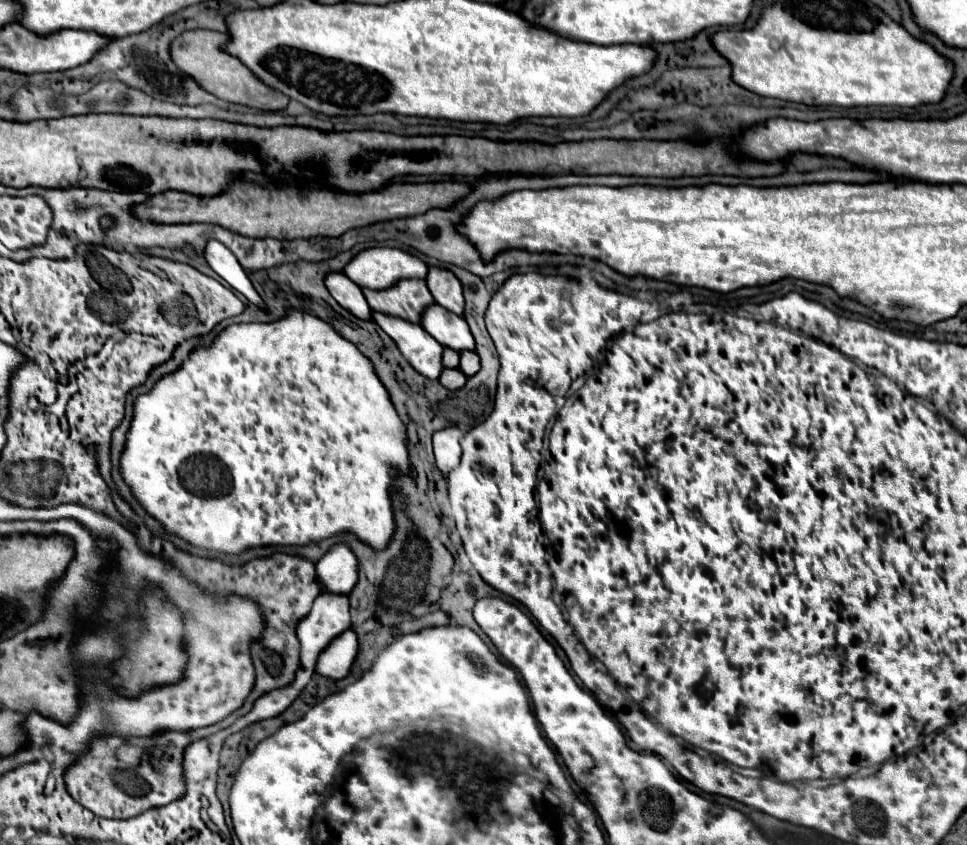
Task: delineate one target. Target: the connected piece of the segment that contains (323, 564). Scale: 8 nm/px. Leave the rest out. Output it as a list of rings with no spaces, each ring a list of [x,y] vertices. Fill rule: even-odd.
[[[345,544],[333,546],[317,564],[317,584],[329,594],[349,594],[357,582],[357,562]]]

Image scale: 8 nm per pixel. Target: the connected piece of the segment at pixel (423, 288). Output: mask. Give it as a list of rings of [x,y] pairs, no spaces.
[[[405,278],[385,290],[371,290],[371,288],[361,288],[361,290],[371,310],[393,314],[393,316],[399,316],[403,320],[417,322],[417,324],[419,324],[421,312],[429,304],[433,304],[433,296],[425,280]]]

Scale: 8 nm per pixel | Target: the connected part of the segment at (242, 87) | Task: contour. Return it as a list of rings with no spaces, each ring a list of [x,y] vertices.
[[[189,30],[173,40],[171,58],[183,72],[187,72],[195,80],[199,80],[199,84],[203,84],[203,88],[207,88],[207,92],[211,92],[227,102],[255,106],[255,108],[271,110],[271,112],[285,110],[289,104],[289,98],[283,96],[281,92],[273,90],[271,86],[267,88],[267,84],[263,80],[259,80],[239,58],[225,52],[225,46],[229,44],[229,40],[231,40],[229,34],[211,32],[211,30]]]

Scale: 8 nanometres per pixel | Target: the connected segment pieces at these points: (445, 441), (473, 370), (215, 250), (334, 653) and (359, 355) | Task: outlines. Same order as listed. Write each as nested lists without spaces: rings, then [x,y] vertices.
[[[449,426],[443,430],[437,430],[433,434],[433,450],[435,450],[435,462],[439,470],[447,476],[461,460],[461,438],[465,434],[457,426]]]
[[[463,350],[463,352],[461,352],[459,370],[461,370],[465,376],[477,374],[477,372],[479,372],[479,356],[477,356],[473,350]]]
[[[209,240],[205,244],[203,250],[203,258],[205,262],[211,266],[213,272],[217,272],[231,288],[235,288],[237,292],[241,292],[247,300],[251,300],[253,304],[265,308],[263,300],[259,298],[259,294],[255,292],[255,288],[251,286],[251,282],[247,280],[245,270],[241,268],[241,264],[235,260],[235,256],[231,256],[231,250],[227,246],[223,246],[219,240]]]
[[[345,630],[337,638],[333,638],[325,650],[321,650],[315,664],[315,672],[331,680],[341,680],[349,674],[355,656],[357,656],[357,636],[353,630]]]
[[[287,308],[283,318],[269,324],[253,322],[227,326],[209,346],[193,348],[175,372],[165,374],[147,394],[137,396],[133,404],[131,426],[125,434],[125,450],[119,460],[119,470],[131,494],[145,508],[145,512],[163,526],[167,534],[173,534],[193,546],[223,552],[229,556],[239,556],[249,548],[261,546],[319,544],[321,540],[333,538],[343,532],[355,534],[363,544],[377,552],[387,550],[393,534],[397,532],[395,484],[401,476],[415,478],[409,454],[407,426],[399,418],[391,402],[391,394],[377,376],[373,362],[367,360],[367,356],[353,342],[345,340],[329,322],[299,308]]]

